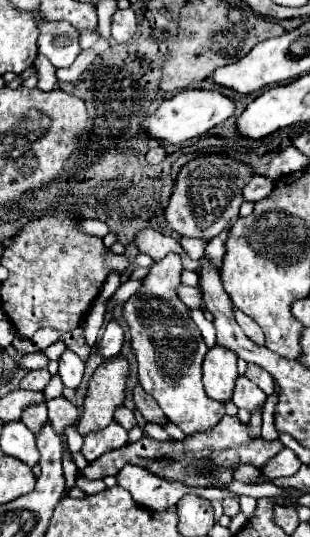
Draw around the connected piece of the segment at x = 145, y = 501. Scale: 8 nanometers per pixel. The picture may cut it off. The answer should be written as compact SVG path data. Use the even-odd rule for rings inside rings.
M125 465L115 475L115 479L117 479L119 487L123 487L123 489L127 489L131 493L135 503L139 503L141 507L147 507L151 511L163 511L167 507L173 507L187 493L195 493L195 495L205 497L209 501L215 501L215 499L223 501L225 497L239 499L239 495L235 495L231 491L193 489L193 487L187 487L183 483L165 481L165 479L153 475L151 471L143 469L143 467L131 467L131 465Z

